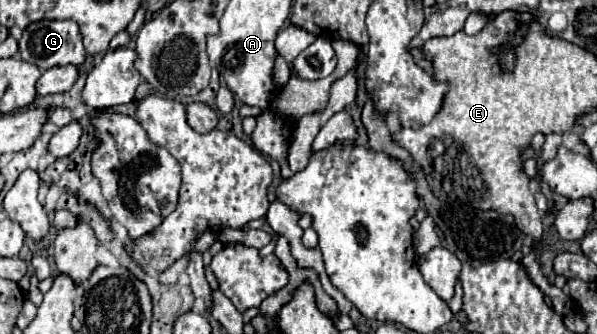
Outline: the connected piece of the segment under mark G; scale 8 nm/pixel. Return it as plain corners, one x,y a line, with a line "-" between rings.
74,20
32,22
22,32
22,38
18,40
18,46
20,46
22,60
36,64
40,70
48,70
48,68
54,68
54,66
66,66
66,64
80,66
86,58
86,52
84,52
84,46
82,46
82,34
80,34
78,24

